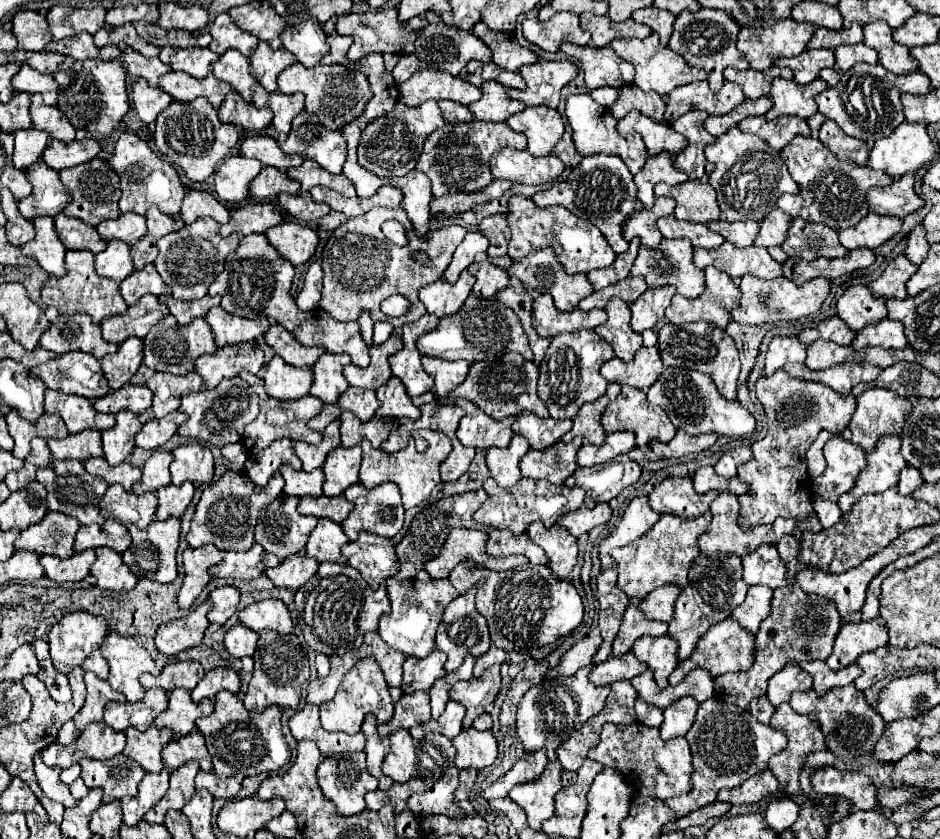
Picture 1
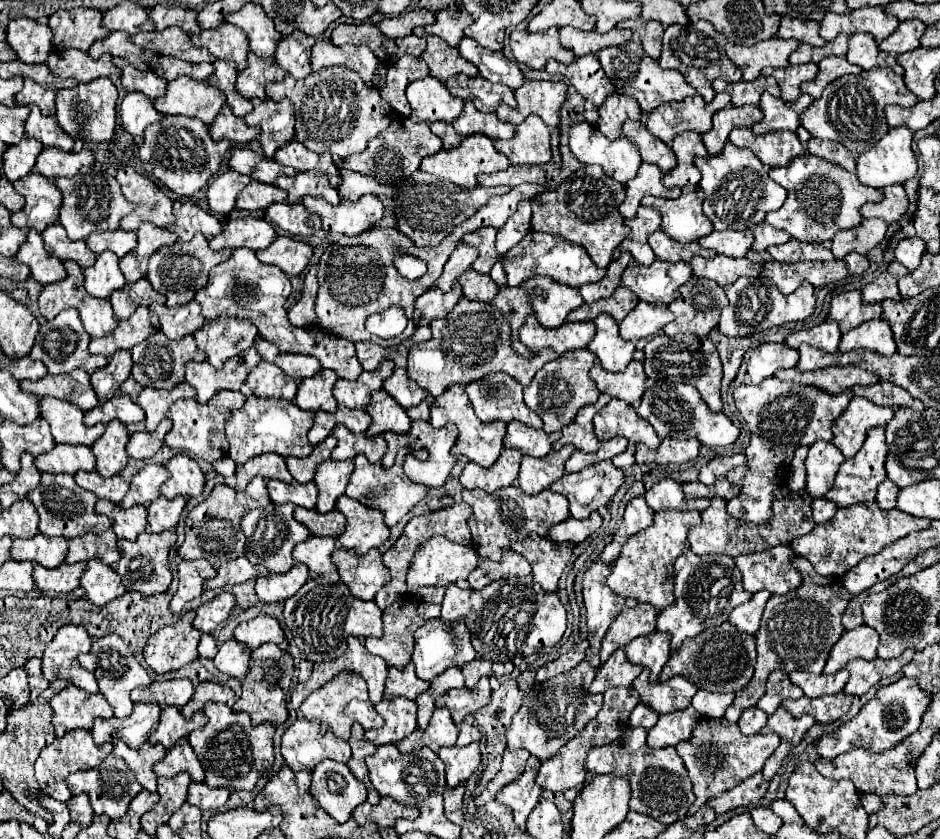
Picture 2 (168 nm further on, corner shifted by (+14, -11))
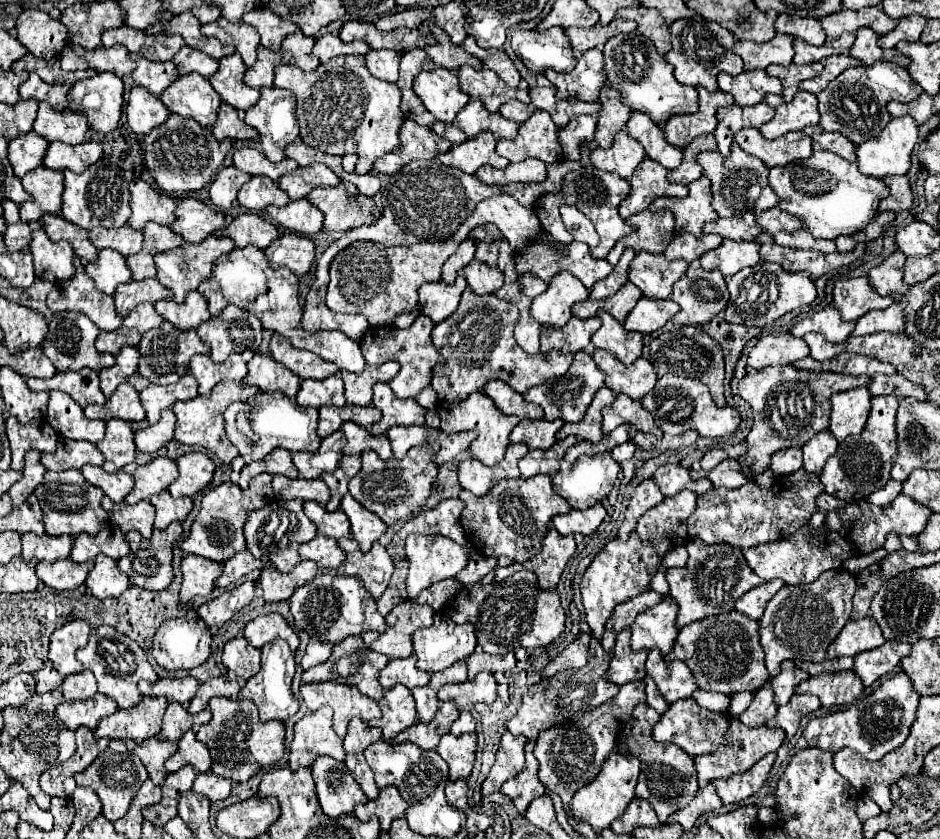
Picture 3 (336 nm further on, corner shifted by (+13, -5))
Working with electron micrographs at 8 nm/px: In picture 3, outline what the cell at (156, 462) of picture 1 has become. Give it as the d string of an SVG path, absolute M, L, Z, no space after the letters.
M156 458L144 466L138 466L132 476L136 484L132 492L126 496L128 504L148 500L150 496L166 490L178 478L178 466L170 458Z

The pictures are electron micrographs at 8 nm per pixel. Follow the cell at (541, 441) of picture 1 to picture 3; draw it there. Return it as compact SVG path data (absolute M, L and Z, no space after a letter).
M522 420L510 434L510 442L524 442L530 448L548 450L556 442L556 432L562 428L562 420Z

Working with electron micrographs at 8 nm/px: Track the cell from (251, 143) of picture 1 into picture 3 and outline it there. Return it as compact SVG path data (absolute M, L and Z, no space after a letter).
M242 148L242 150L236 150L234 152L234 166L256 176L256 174L262 174L262 176L268 176L270 180L278 182L278 178L286 172L292 172L298 168L298 164L294 160L282 160L280 164L274 164L270 162L264 152L260 152L258 148Z

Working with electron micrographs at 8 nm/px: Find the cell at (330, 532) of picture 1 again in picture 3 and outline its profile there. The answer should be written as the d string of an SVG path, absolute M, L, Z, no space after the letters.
M318 534L310 542L302 544L298 552L300 552L302 560L314 560L320 568L340 568L346 560L346 554L338 546L338 542L322 536L322 534Z

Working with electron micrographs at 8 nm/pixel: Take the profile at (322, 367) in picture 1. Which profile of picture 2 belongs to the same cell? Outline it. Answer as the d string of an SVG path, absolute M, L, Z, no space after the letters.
M321 370L311 378L305 378L299 384L295 402L303 410L311 412L335 412L337 400L333 396L333 384L337 382L337 374L333 370Z

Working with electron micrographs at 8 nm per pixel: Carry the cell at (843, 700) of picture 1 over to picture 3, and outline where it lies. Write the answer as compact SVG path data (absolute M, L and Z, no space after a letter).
M852 670L812 676L810 680L802 682L796 692L798 694L816 694L822 706L842 706L852 702L864 690L862 680Z

